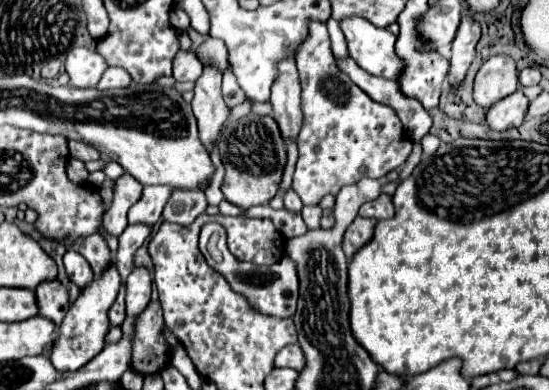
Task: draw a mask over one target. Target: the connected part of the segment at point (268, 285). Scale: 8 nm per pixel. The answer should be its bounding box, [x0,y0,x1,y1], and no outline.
[199,222,299,318]

